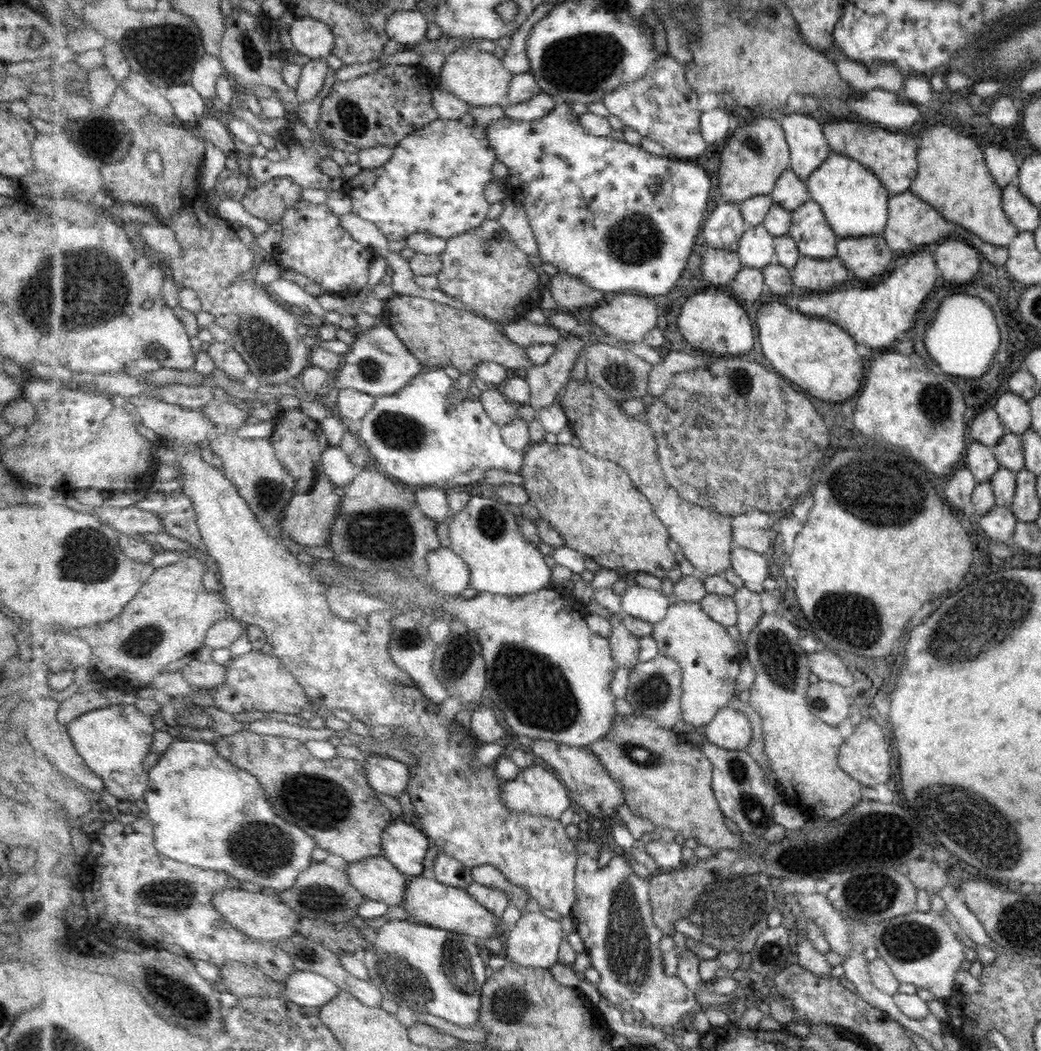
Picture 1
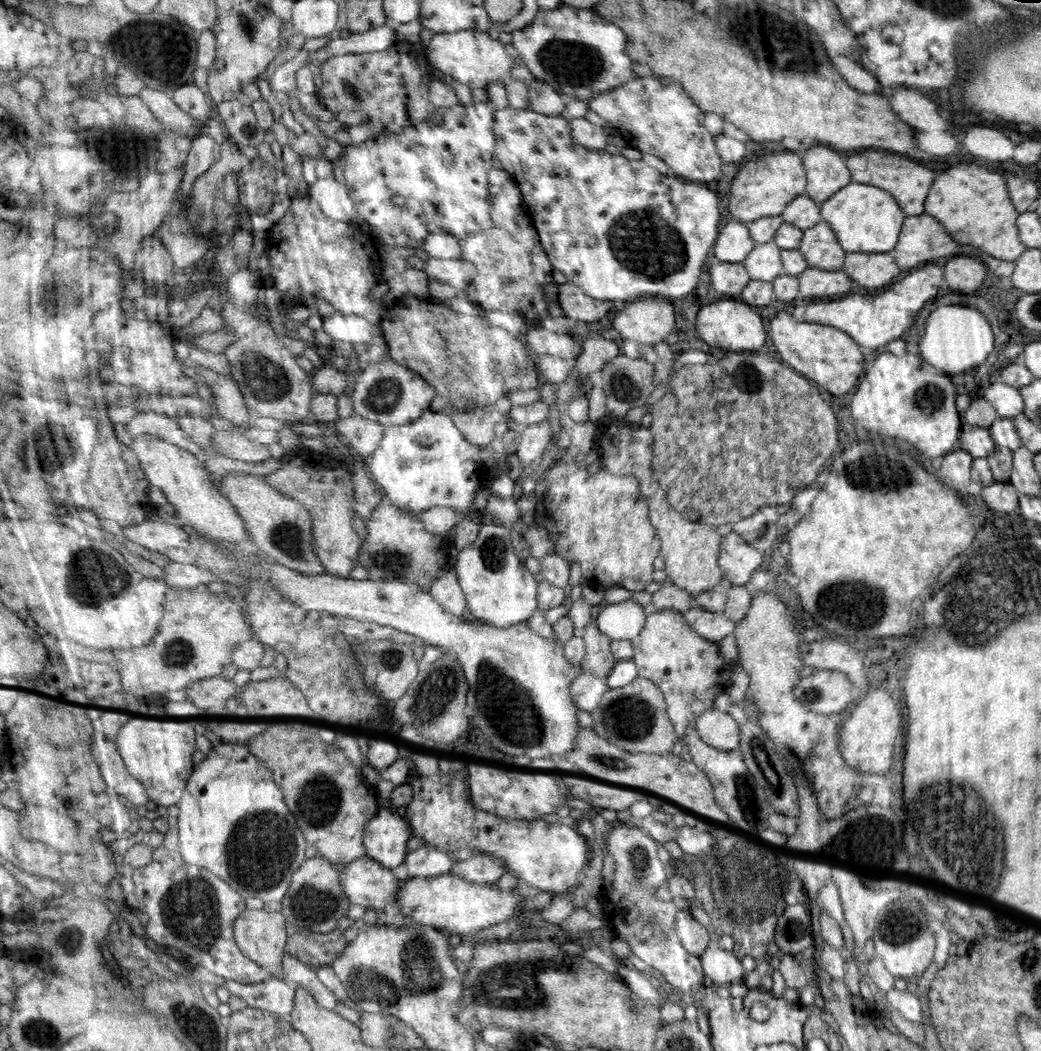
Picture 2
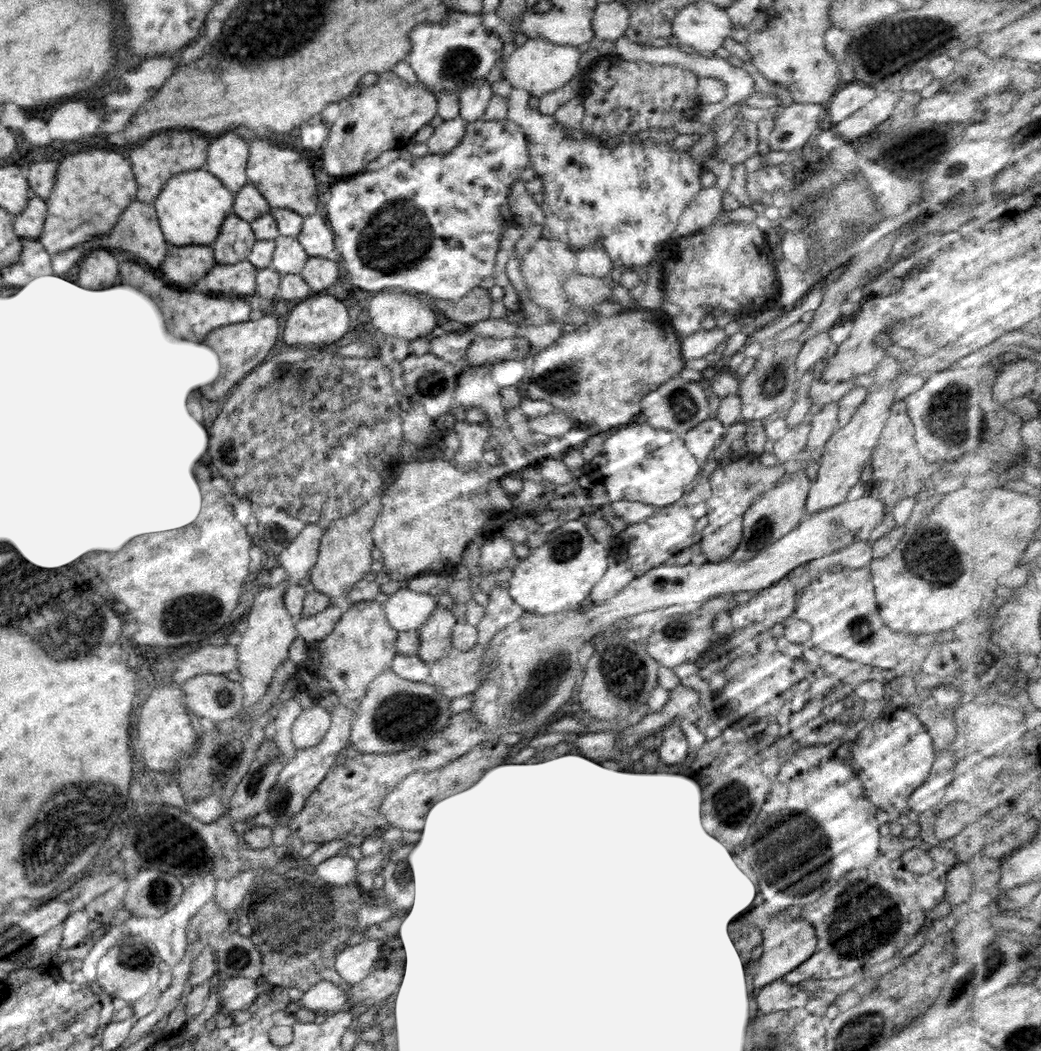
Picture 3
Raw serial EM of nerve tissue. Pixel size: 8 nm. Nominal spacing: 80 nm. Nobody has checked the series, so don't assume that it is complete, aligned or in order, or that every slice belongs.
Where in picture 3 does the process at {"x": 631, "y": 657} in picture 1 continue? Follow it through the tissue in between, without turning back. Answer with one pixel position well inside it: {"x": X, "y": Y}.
{"x": 433, "y": 635}

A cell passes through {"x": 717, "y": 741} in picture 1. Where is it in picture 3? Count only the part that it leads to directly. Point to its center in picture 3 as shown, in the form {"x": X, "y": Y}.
{"x": 310, "y": 727}

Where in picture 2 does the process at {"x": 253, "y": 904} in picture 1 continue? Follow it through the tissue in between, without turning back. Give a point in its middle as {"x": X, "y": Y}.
{"x": 266, "y": 938}

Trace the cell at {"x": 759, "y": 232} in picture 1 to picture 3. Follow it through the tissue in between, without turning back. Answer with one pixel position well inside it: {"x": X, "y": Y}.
{"x": 287, "y": 257}

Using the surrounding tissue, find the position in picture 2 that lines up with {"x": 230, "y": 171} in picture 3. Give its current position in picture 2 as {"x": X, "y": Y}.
{"x": 822, "y": 185}

